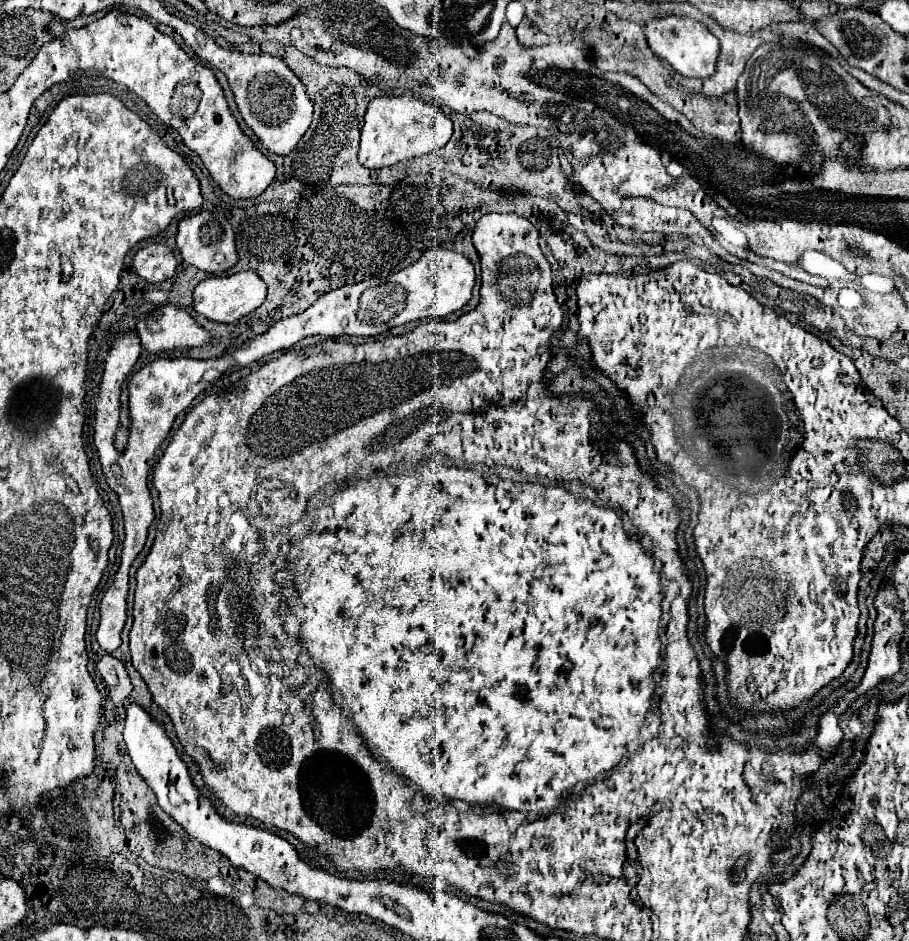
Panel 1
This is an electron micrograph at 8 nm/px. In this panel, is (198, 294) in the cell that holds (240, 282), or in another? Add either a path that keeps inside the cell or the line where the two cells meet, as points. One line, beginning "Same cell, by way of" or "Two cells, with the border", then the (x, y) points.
Same cell, by way of (218, 289)

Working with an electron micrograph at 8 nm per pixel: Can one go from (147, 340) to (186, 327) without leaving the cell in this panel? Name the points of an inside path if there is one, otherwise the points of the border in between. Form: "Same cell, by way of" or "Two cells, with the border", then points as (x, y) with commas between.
Same cell, by way of (169, 335)

